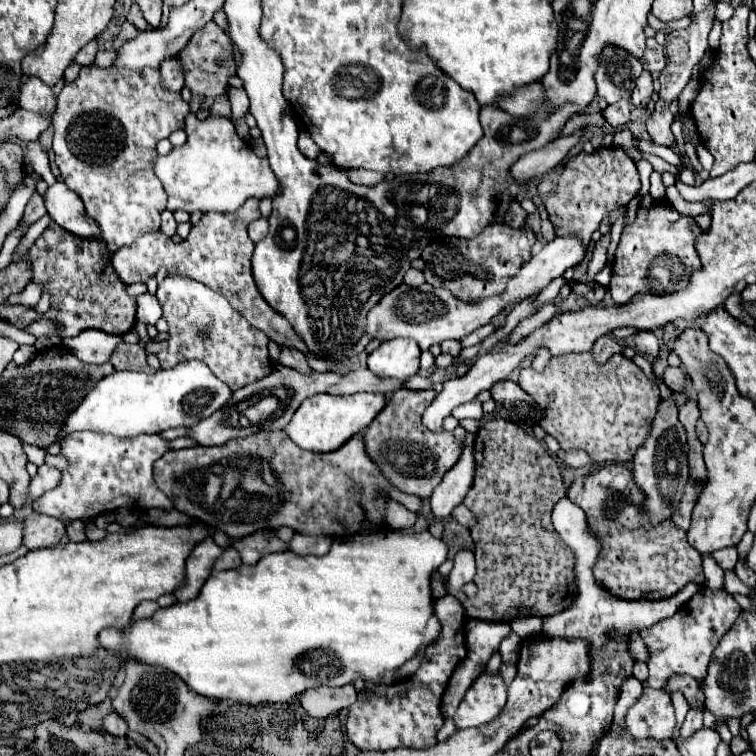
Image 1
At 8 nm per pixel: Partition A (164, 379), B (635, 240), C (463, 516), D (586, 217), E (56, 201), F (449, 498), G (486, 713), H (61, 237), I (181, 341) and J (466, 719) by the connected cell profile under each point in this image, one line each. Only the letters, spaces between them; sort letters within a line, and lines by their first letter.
A
B
C
D
E
F
G J
H
I

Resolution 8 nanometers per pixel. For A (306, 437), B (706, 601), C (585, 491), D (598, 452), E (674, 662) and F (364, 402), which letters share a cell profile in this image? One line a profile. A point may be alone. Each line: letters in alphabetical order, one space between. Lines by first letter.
A F
B E
C
D

